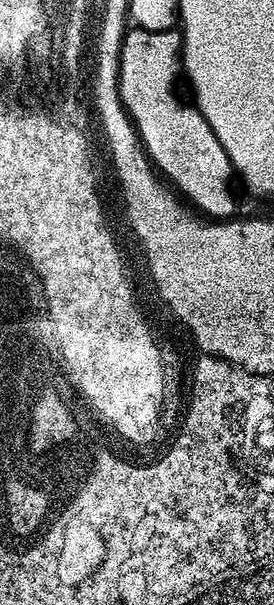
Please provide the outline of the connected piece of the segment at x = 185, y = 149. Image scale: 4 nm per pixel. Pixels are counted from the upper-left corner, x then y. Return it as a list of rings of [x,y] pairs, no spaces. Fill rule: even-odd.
[[[150,77],[150,87],[121,86],[120,97],[132,124],[140,134],[140,142],[152,166],[157,169],[172,166],[171,186],[185,204],[212,219],[228,219],[237,214],[232,196],[234,172],[218,137],[210,129],[199,110],[183,107],[172,92],[173,79]]]

